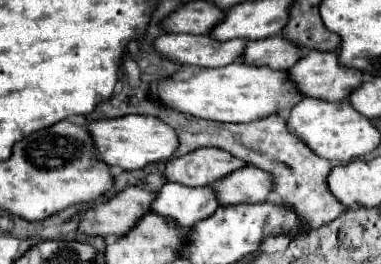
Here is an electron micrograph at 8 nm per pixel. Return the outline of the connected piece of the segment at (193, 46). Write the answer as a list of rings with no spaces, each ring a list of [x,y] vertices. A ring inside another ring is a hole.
[[[166,33],[156,39],[154,47],[182,65],[198,67],[222,67],[238,61],[246,49],[248,39],[218,41],[208,35],[182,35]]]

